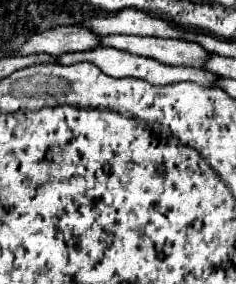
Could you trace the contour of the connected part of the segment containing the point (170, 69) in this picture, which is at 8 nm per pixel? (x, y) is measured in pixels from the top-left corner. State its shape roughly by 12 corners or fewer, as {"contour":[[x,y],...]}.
{"contour":[[97,47],[57,57],[95,63],[109,77],[151,85],[213,85],[205,69],[163,65],[151,57]]}

